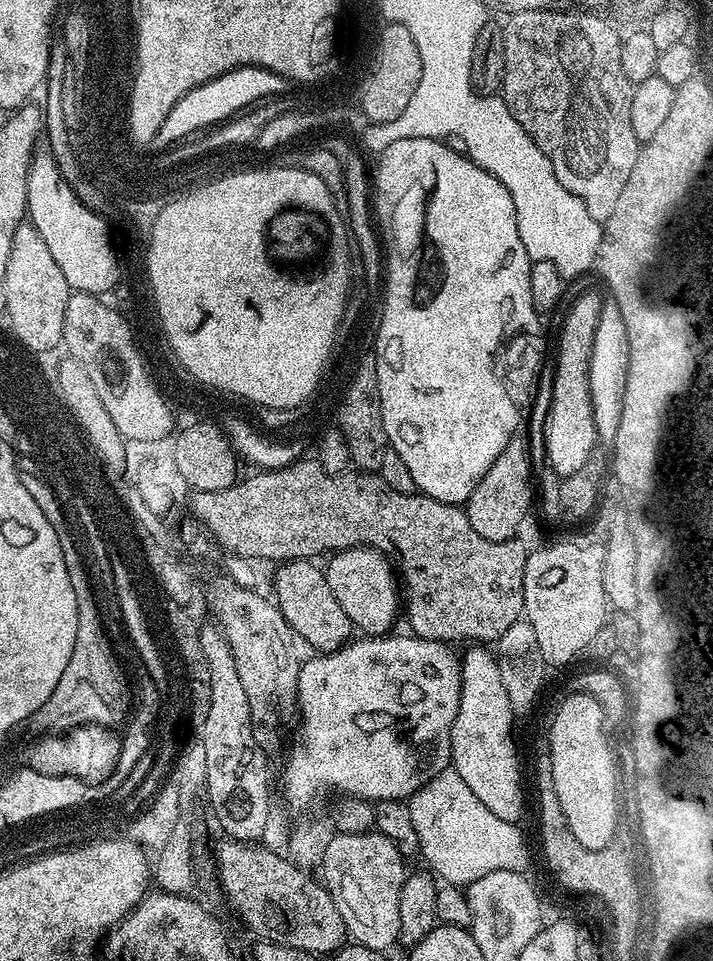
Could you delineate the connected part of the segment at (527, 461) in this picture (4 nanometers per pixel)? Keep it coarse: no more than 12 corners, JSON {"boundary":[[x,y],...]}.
{"boundary":[[517,434],[466,501],[470,526],[513,539],[532,502],[532,456]]}

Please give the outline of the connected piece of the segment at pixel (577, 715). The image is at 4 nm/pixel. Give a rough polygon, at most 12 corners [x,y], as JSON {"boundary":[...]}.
{"boundary":[[568,692],[546,733],[575,838],[612,832],[606,709]]}

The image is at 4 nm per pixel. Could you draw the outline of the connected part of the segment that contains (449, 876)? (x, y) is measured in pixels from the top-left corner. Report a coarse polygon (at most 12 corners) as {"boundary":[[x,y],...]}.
{"boundary":[[449,766],[407,801],[444,884],[527,869],[516,824]]}

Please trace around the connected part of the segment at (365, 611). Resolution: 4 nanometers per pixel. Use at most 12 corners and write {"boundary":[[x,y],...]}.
{"boundary":[[363,546],[333,552],[334,598],[364,634],[387,633],[402,604],[393,561]]}

